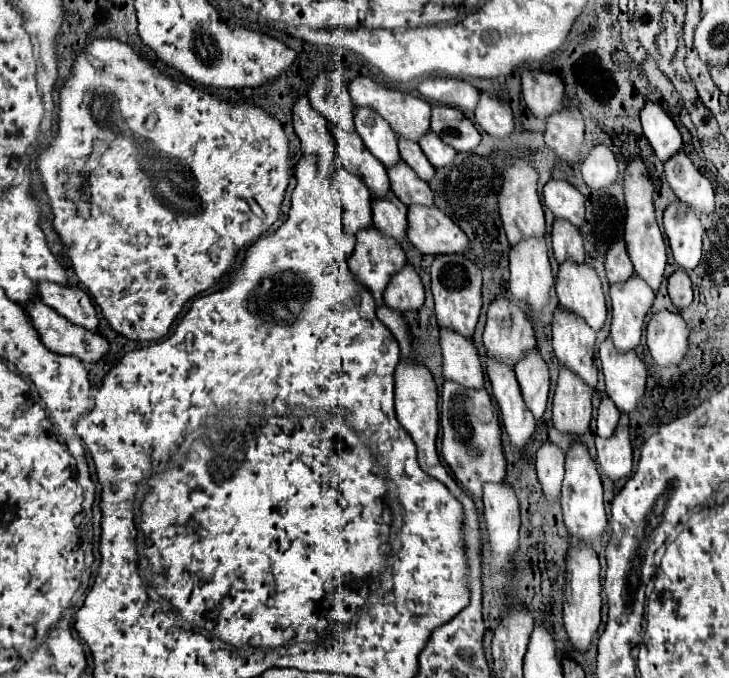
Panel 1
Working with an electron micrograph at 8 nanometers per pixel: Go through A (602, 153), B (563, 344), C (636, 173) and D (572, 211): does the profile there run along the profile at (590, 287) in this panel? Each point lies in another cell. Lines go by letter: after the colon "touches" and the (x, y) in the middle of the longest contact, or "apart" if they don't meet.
A: apart
B: touches (578, 317)
C: apart
D: apart

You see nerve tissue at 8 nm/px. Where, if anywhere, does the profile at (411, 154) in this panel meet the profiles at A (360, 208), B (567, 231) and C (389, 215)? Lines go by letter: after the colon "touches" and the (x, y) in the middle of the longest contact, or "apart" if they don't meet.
A: apart
B: apart
C: apart

